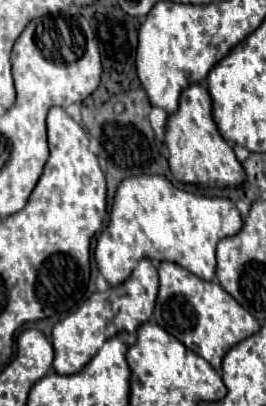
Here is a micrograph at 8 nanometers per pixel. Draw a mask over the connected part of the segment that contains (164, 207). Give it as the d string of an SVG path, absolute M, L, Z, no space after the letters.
M162 175L128 177L120 183L120 187L116 191L112 213L110 213L110 223L98 237L94 257L96 257L100 273L112 287L124 283L140 259L150 259L150 261L158 261L158 263L172 261L172 263L192 271L194 275L200 275L200 279L212 281L216 275L216 243L228 235L236 235L236 231L240 231L240 227L242 227L242 217L230 199L204 197L204 195L182 191L182 189L174 187Z

